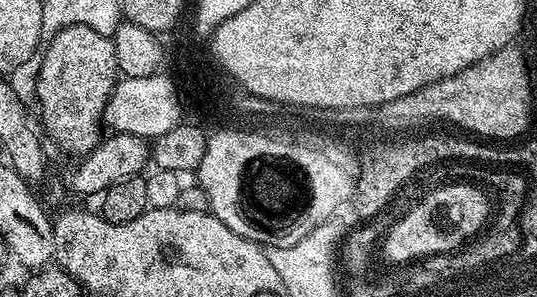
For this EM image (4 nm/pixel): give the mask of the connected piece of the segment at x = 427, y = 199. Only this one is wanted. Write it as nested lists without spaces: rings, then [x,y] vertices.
[[[470,182],[447,184],[421,197],[389,230],[384,233],[381,252],[393,264],[420,261],[435,255],[449,254],[477,236],[490,221],[493,204],[490,195]]]

